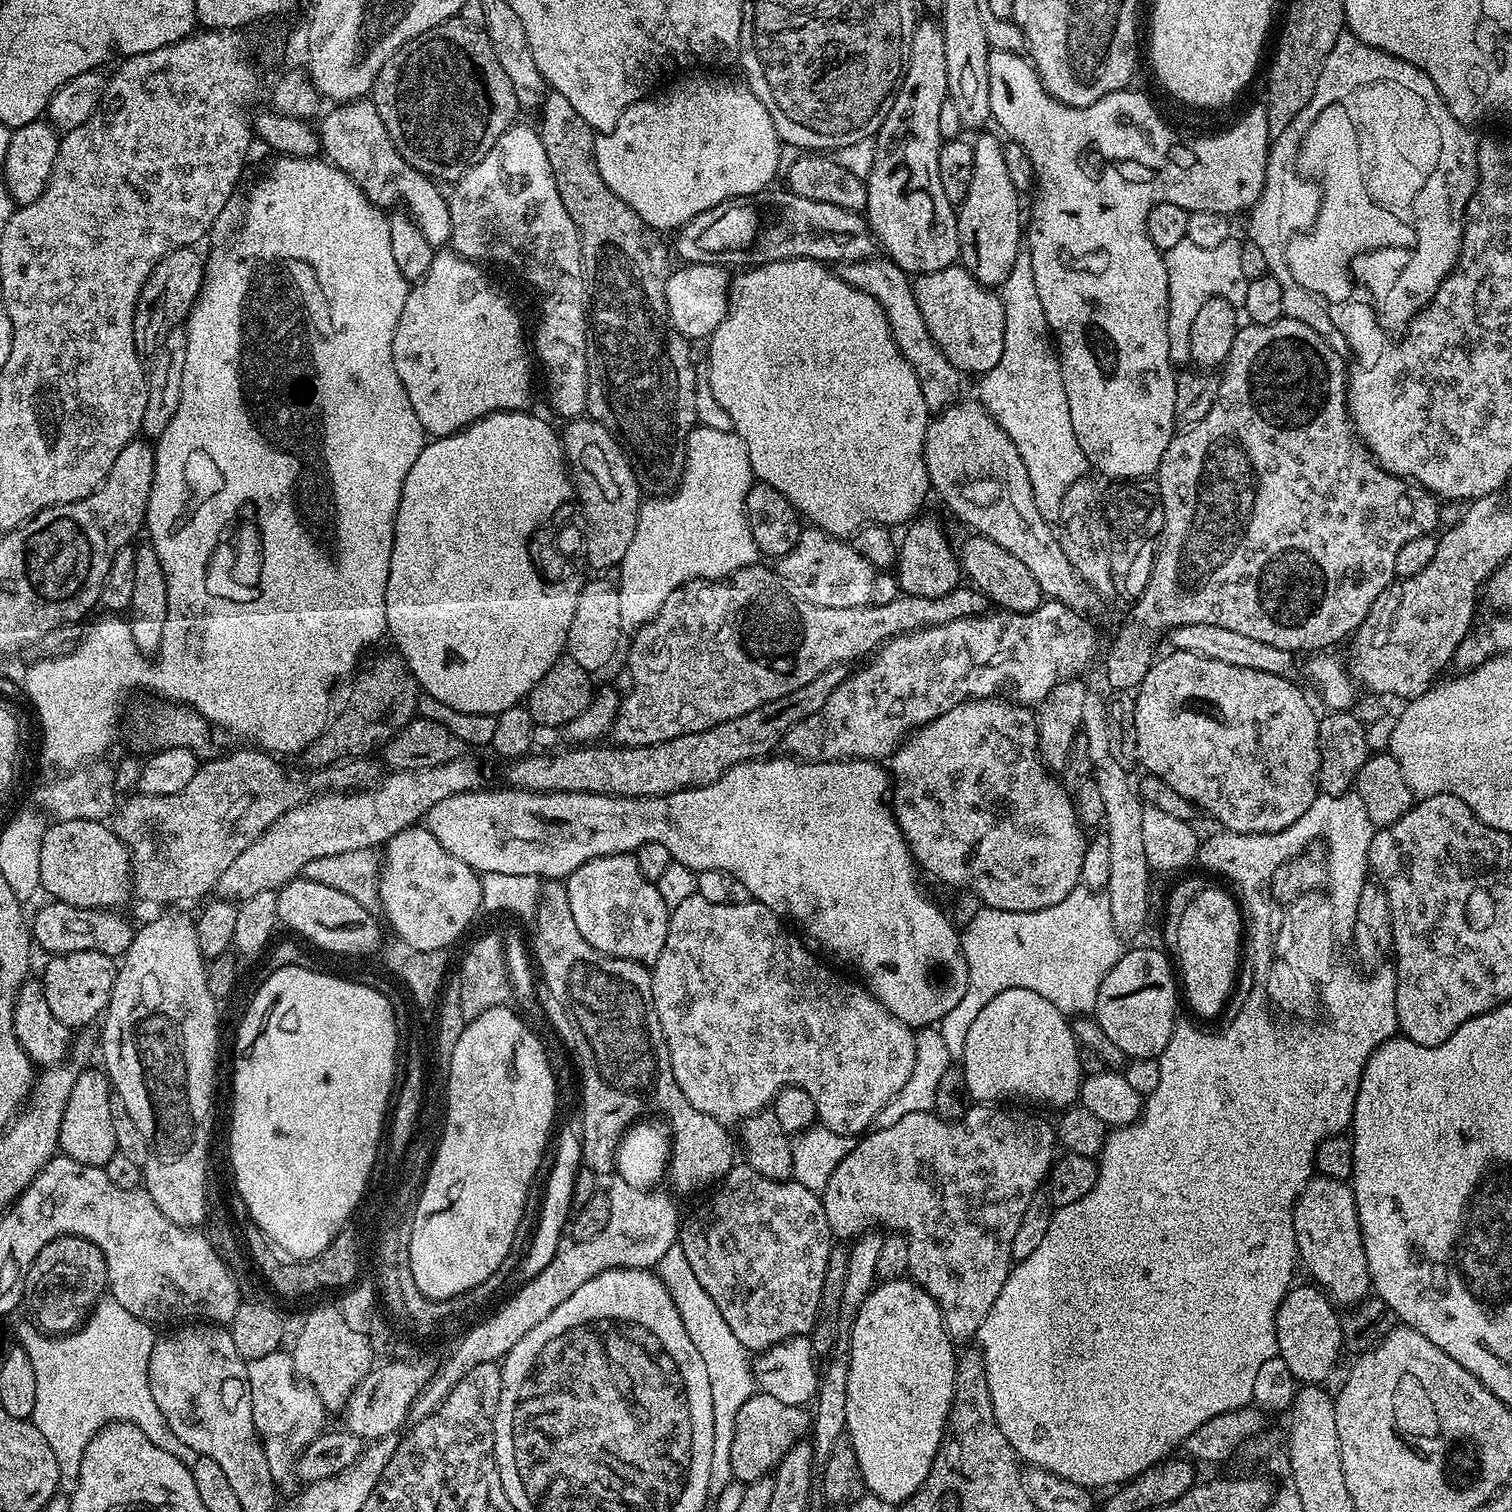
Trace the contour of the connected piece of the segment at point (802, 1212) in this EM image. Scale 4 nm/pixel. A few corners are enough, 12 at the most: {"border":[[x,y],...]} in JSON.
{"border":[[733,1164],[678,1240],[749,1353],[808,1336],[823,1199]]}

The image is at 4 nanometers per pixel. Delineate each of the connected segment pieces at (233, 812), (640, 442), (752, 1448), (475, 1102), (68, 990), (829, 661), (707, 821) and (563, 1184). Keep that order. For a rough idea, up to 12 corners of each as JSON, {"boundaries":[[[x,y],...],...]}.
{"boundaries":[[[240,746],[186,790],[135,794],[110,827],[152,904],[207,897],[309,799]],[[549,91],[538,131],[580,235],[588,410],[649,497],[684,472],[689,341],[670,248]],[[757,1391],[738,1410],[731,1475],[747,1486],[810,1432],[809,1413]],[[519,1011],[452,1052],[411,1209],[428,1300],[512,1252],[556,1080]],[[94,950],[53,955],[42,983],[70,1030],[107,1009],[117,961]],[[757,562],[636,629],[610,739],[750,714],[896,636],[982,616],[975,586],[814,606]],[[874,760],[669,796],[485,787],[426,826],[481,874],[646,842],[726,870],[919,1030],[966,994]],[[583,1123],[558,1138],[521,1284],[549,1264],[569,1221],[583,1163]]]}

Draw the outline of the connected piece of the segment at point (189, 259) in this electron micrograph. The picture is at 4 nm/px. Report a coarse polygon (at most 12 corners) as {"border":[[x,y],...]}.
{"border":[[195,247],[167,252],[142,286],[134,346],[152,358],[204,287]]}

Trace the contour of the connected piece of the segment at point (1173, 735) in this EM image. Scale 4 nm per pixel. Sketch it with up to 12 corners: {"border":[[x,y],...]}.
{"border":[[1169,651],[1135,691],[1138,762],[1221,829],[1318,795],[1288,676]]}

